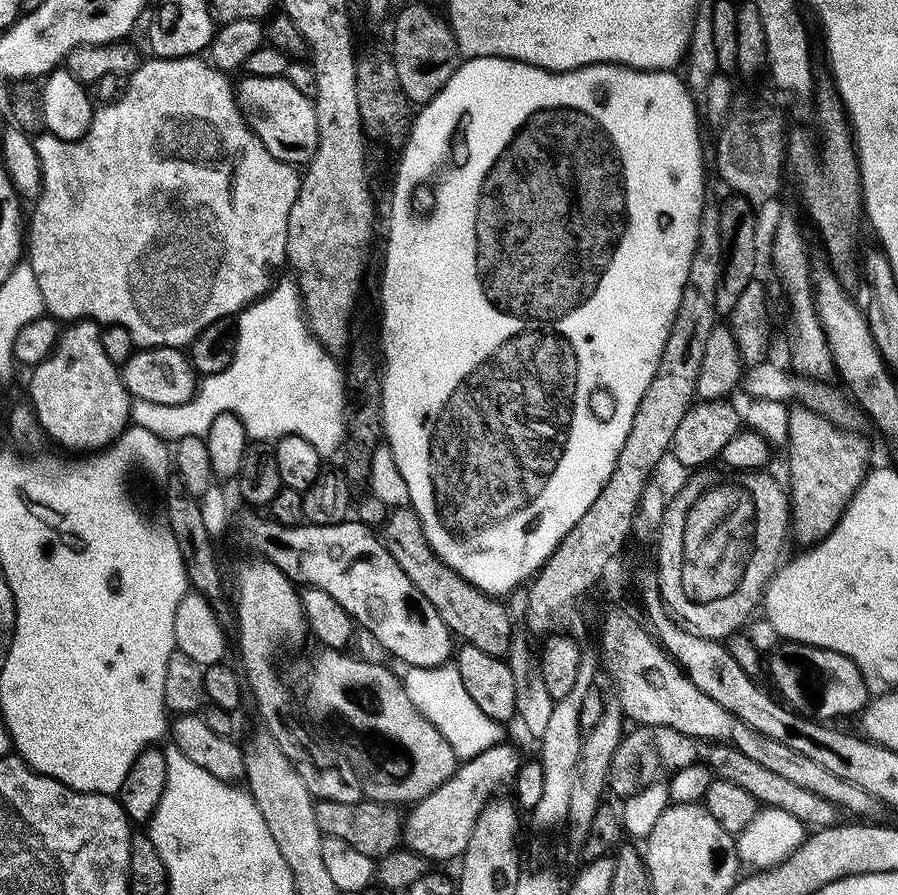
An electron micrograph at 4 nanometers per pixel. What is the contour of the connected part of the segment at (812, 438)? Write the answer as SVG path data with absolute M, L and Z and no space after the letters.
M793 407L788 413L788 445L786 451L788 451L789 460L788 472L792 475L792 488L790 487L790 536L793 541L796 539L798 543L804 544L800 546L811 546L817 544L820 540L826 539L828 535L832 533L834 526L840 520L845 509L848 508L849 500L851 500L856 489L859 488L861 480L863 480L866 475L864 463L868 460L868 448L858 437L851 436L848 432L836 432L835 426L828 424L829 417L827 415L813 410L811 407L799 407L800 408Z

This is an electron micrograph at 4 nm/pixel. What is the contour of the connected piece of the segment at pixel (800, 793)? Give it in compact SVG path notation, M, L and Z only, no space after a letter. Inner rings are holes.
M717 743L709 748L711 750L706 756L707 759L705 758L709 771L717 779L734 782L735 785L750 793L761 805L786 810L792 816L798 817L801 823L814 828L834 826L839 821L840 810L829 800L796 786L794 782L785 780L775 772L766 770L764 766L754 762L748 756L744 756L731 744Z

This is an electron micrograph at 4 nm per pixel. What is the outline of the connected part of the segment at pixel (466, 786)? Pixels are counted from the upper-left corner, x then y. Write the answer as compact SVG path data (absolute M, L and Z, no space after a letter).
M501 742L486 749L476 757L465 759L456 772L438 790L434 790L417 804L411 805L409 816L402 822L402 844L405 849L421 856L427 862L452 860L463 857L470 842L470 834L487 806L493 799L495 788L507 789L516 779L516 772L522 763L508 742Z

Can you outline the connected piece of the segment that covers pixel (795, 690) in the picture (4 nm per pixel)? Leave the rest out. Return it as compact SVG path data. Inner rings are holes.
M788 642L783 646L784 649L773 651L766 660L766 672L768 668L768 676L780 691L781 701L813 700L816 703L815 715L820 718L848 716L851 712L853 715L868 703L870 691L864 685L865 673L846 654L838 654L829 648L813 648L811 644Z

